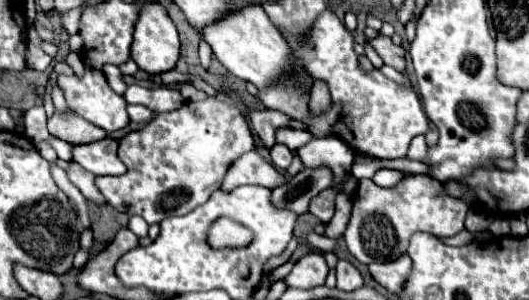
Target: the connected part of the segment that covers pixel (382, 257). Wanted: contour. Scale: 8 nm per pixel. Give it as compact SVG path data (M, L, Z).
M406 174L396 186L382 188L374 180L360 180L358 190L352 196L352 216L344 232L350 254L362 264L392 262L408 252L408 240L414 232L434 232L438 238L448 238L464 230L464 218L468 206L448 196L442 190L440 180L432 180L428 174Z

